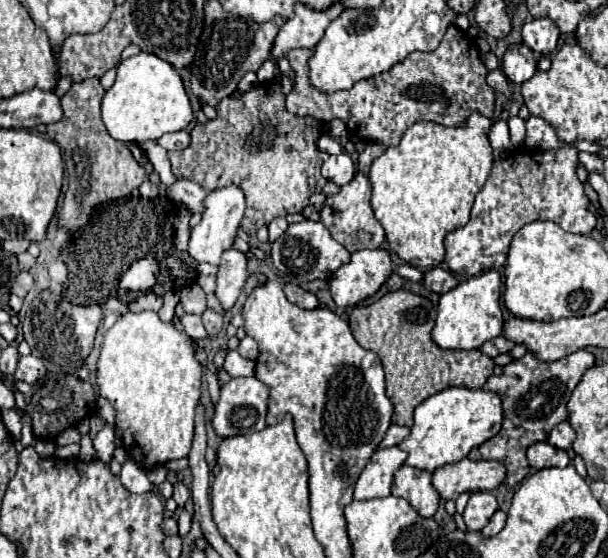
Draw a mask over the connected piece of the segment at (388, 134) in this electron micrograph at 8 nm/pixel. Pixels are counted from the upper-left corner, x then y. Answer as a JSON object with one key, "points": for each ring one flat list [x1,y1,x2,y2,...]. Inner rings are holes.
{"points":[[455,25,447,27,445,37,435,51,411,53,389,71,357,81,351,91,317,91,317,87,309,83,309,55,313,55,313,49,293,49,287,55,291,69,295,71,293,91,287,95,287,111,293,115,325,119,325,123,329,119,341,119,347,129,351,129,349,135,365,141,379,141,387,147,395,147,401,135,417,121,457,127,463,125,473,111,491,117,495,109,495,93,485,83,487,69,481,61,475,39]]}

